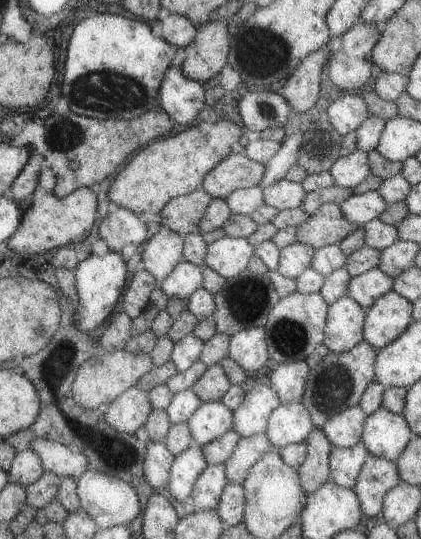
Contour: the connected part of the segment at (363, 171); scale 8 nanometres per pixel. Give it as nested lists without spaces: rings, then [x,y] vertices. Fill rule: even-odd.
[[[354,149],[346,156],[339,156],[327,171],[330,173],[334,185],[352,188],[358,182],[362,182],[370,173],[367,152]]]

